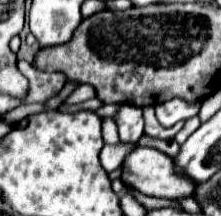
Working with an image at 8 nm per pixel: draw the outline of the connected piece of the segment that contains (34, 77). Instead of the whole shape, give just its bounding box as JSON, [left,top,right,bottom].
[18,61,66,105]

